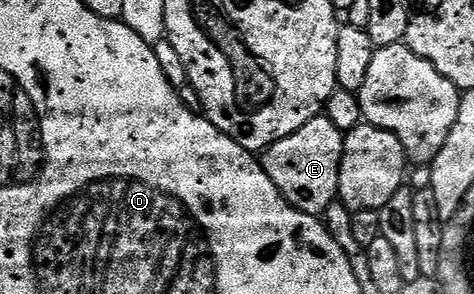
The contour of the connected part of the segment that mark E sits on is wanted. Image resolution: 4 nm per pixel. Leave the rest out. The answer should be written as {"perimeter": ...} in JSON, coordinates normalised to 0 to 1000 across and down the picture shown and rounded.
{"perimeter":[[[690,391],[665,395],[637,442],[578,483],[553,520],[557,588],[578,619],[616,704],[673,738],[711,690],[717,650],[717,554],[726,520],[728,452],[692,408]]]}

